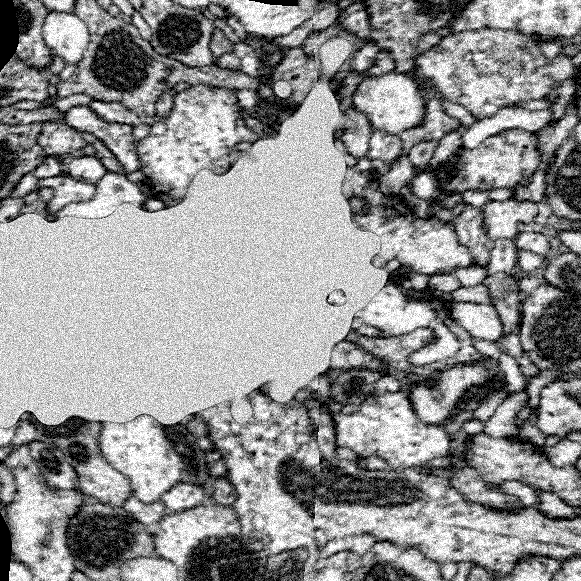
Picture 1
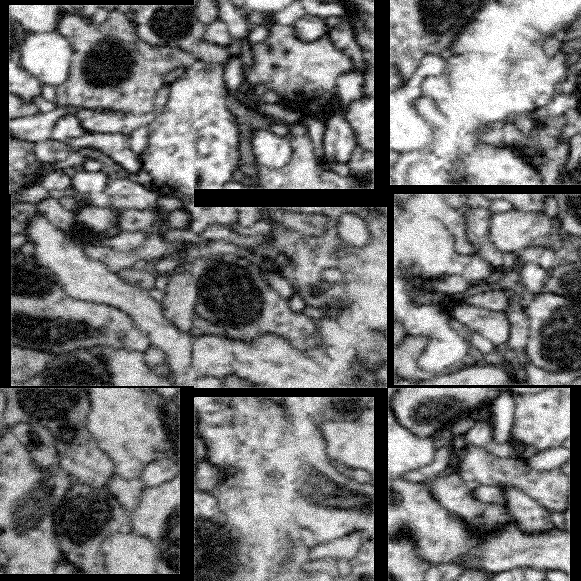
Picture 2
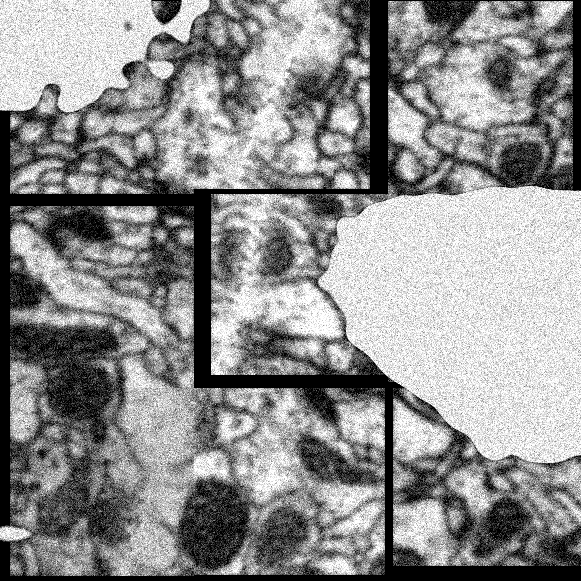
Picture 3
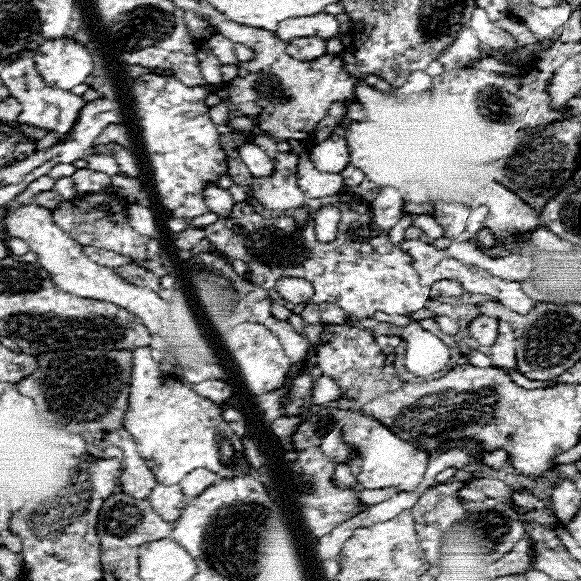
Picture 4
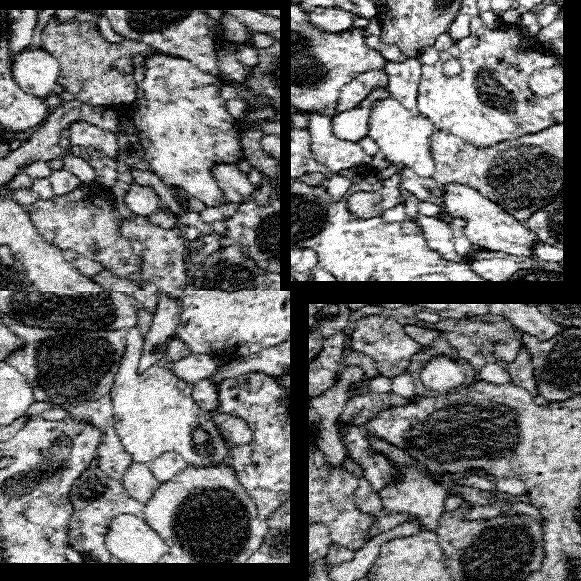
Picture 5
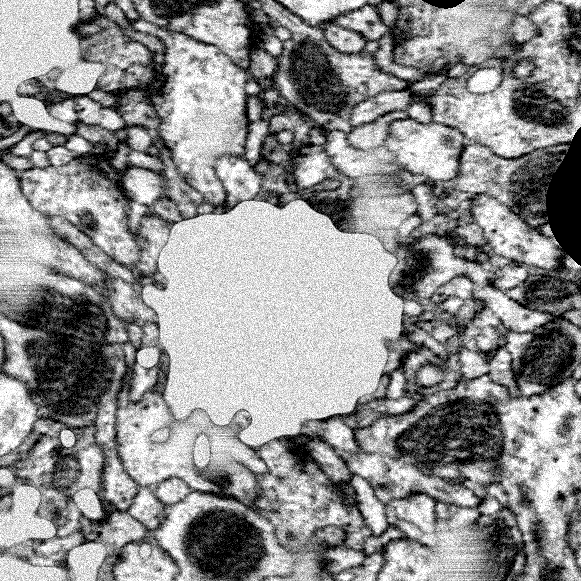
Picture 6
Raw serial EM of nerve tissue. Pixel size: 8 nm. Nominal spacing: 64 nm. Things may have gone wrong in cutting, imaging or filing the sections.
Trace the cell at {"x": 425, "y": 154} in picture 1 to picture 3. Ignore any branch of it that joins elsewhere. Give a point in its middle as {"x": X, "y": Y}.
{"x": 406, "y": 168}

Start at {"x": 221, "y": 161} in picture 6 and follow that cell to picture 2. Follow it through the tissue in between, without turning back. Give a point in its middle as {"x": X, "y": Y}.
{"x": 249, "y": 212}

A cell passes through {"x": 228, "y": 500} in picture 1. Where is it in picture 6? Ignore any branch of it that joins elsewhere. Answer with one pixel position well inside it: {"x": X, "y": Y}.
{"x": 241, "y": 453}

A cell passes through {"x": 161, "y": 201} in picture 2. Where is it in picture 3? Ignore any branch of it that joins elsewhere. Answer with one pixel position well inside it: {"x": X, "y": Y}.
{"x": 171, "y": 221}

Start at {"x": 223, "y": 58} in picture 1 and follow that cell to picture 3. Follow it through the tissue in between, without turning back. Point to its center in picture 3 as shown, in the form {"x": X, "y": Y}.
{"x": 217, "y": 33}

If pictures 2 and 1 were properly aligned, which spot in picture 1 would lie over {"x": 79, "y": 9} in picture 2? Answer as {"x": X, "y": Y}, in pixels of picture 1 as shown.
{"x": 95, "y": 1}

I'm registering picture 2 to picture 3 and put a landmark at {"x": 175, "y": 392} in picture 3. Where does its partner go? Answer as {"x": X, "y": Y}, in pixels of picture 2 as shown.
{"x": 145, "y": 402}

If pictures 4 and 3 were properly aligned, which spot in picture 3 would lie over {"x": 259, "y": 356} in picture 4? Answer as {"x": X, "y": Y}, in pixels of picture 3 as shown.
{"x": 313, "y": 304}

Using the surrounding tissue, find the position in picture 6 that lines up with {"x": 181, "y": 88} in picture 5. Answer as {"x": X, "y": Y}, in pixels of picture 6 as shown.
{"x": 206, "y": 75}

